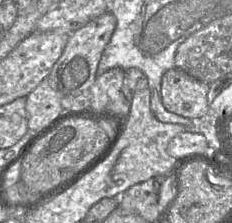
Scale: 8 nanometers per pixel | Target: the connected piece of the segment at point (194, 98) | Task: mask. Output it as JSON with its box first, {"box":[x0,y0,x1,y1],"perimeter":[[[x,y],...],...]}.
{"box":[161,67,209,118],"perimeter":[[[175,67],[164,73],[161,90],[163,105],[169,112],[187,118],[208,117],[209,84]]]}

